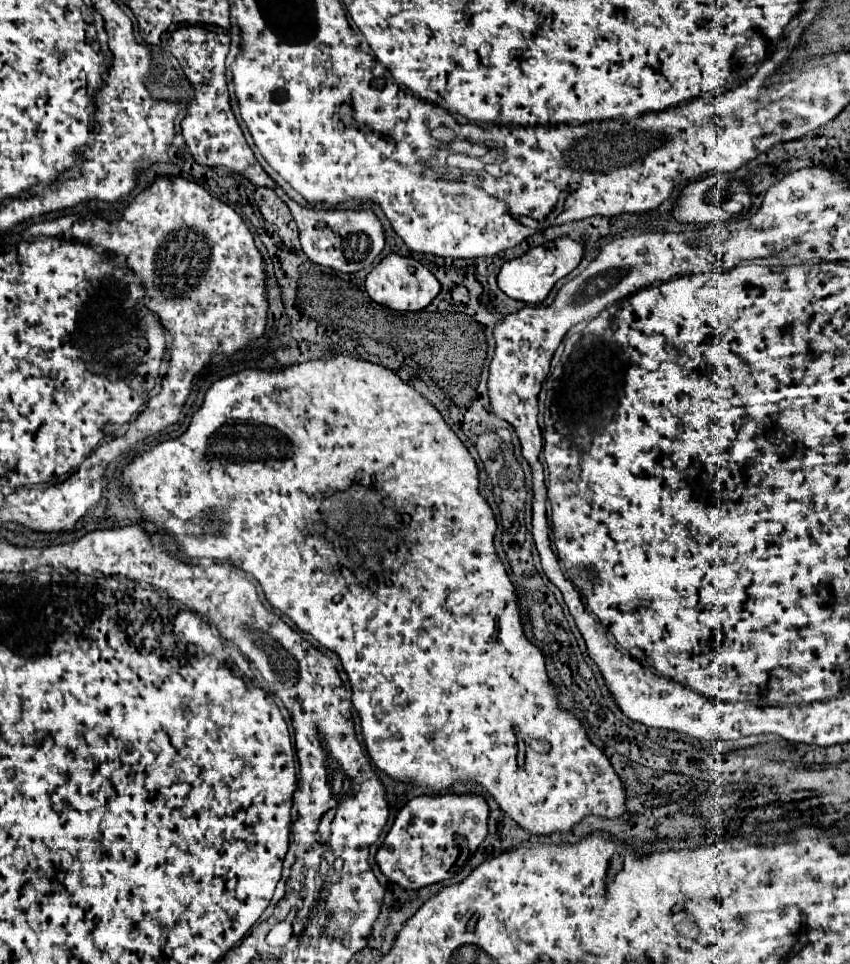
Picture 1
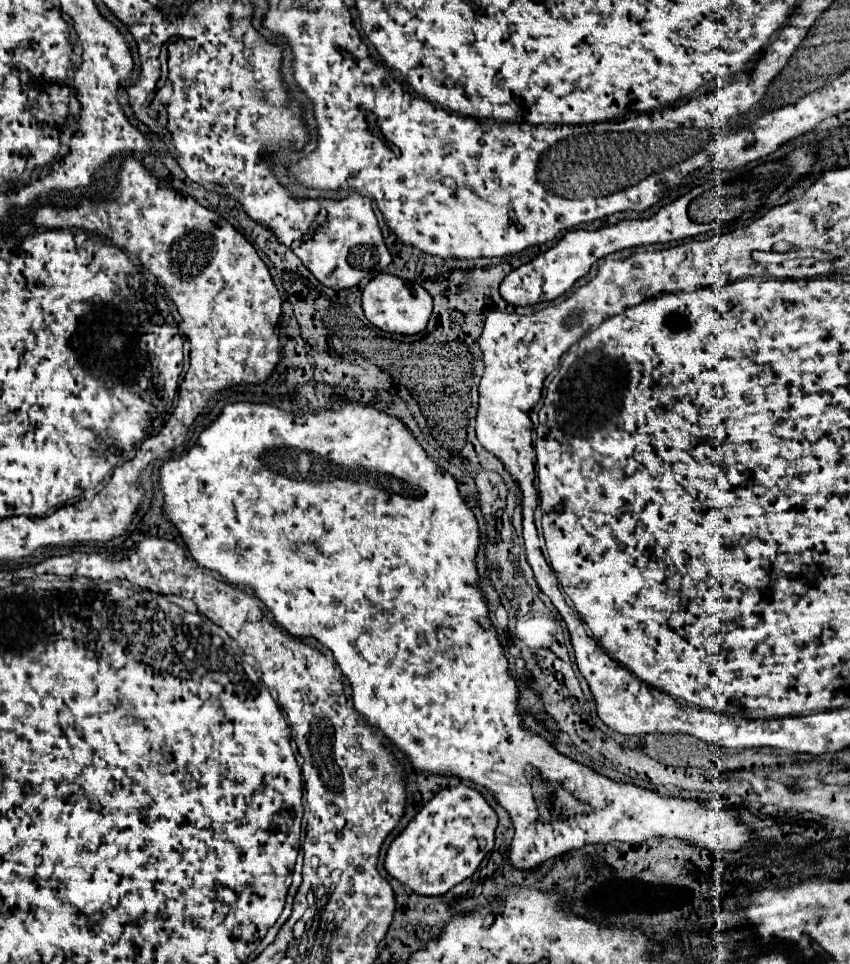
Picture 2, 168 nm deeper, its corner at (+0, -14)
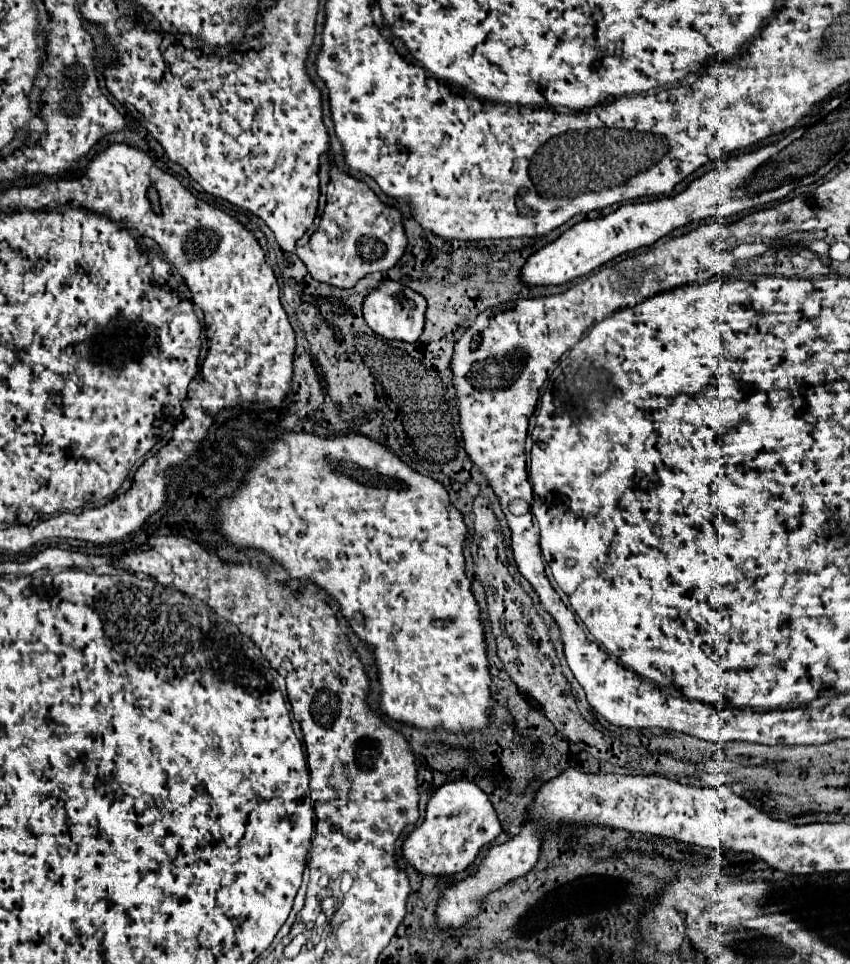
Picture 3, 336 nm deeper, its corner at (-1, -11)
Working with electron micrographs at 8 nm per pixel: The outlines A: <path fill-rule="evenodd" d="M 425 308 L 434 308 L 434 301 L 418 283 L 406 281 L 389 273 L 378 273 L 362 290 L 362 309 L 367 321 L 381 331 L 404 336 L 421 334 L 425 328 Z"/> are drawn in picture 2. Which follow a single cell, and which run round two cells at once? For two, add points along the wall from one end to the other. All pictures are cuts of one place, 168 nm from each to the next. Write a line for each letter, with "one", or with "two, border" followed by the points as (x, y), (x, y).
A: one

